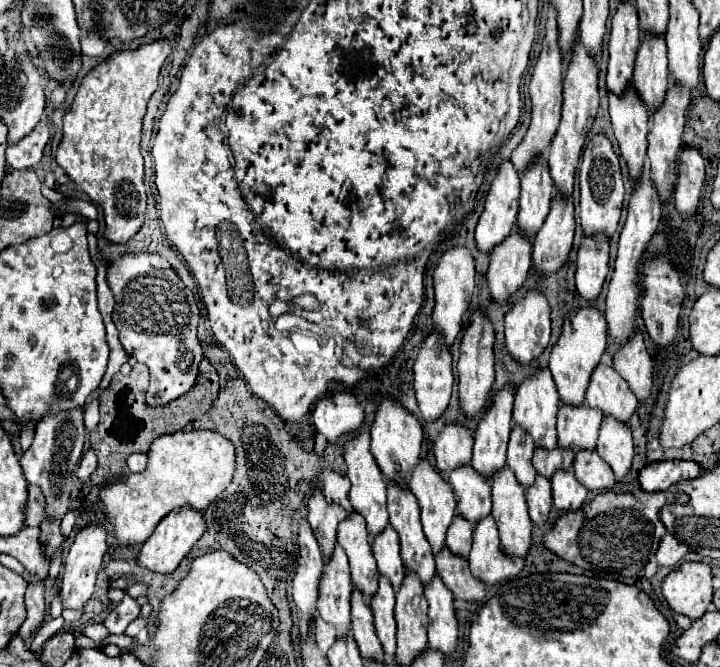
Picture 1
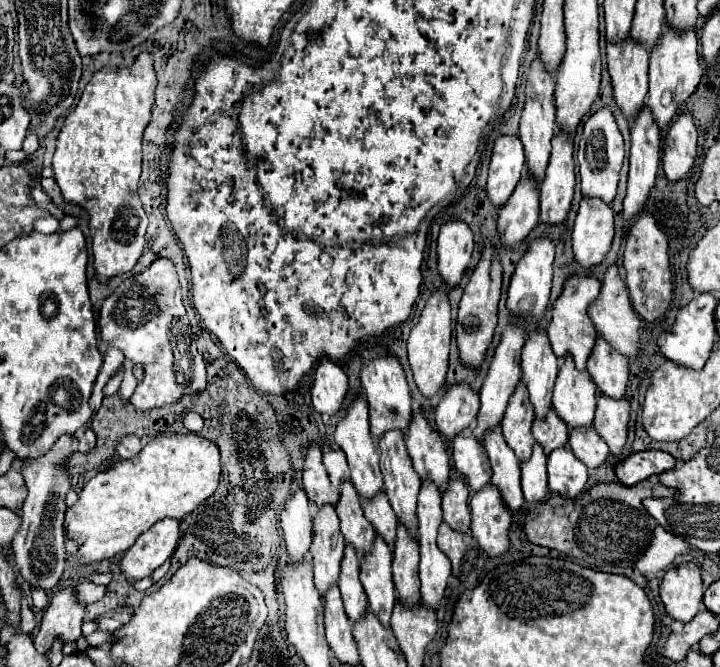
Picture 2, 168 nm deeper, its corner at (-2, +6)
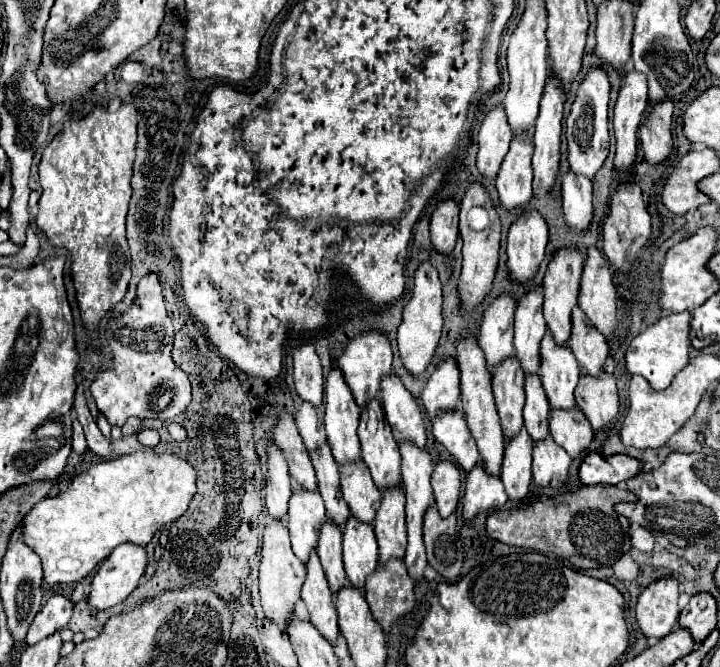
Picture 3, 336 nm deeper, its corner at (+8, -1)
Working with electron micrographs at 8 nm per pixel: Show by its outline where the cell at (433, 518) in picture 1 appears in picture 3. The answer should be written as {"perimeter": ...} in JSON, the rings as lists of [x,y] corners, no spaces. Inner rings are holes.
{"perimeter":[[[391,374],[381,380],[381,404],[385,416],[393,428],[393,438],[397,444],[413,442],[417,448],[427,446],[427,434],[421,418],[421,410],[409,390],[401,384],[401,380]]]}

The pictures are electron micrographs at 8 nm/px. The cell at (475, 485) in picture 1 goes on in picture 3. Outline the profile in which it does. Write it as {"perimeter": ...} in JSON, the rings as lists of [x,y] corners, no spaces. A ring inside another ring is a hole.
{"perimeter":[[[443,412],[433,422],[433,436],[449,450],[449,454],[463,468],[465,474],[479,464],[477,446],[469,436],[469,428],[461,412]]]}

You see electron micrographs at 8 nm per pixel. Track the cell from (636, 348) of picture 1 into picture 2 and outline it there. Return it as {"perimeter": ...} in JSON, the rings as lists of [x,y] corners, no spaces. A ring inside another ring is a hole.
{"perimeter":[[[609,265],[603,281],[601,281],[601,293],[595,301],[595,305],[591,305],[589,309],[589,317],[595,323],[597,333],[601,333],[619,353],[623,355],[637,355],[637,343],[639,343],[639,317],[633,311],[631,299],[629,299],[629,291],[625,287],[625,281],[621,279],[617,265]]]}

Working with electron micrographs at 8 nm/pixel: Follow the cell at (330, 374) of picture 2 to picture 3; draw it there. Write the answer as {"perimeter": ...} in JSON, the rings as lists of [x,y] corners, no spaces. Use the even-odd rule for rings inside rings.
{"perimeter":[[[305,344],[293,350],[293,366],[295,366],[293,378],[297,394],[301,396],[301,400],[319,408],[323,404],[325,394],[325,376],[313,344]]]}

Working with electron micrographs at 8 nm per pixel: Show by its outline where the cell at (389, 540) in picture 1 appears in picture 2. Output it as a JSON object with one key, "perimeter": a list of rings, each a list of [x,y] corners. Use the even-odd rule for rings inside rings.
{"perimeter":[[[381,493],[379,497],[363,499],[363,513],[371,521],[375,531],[389,543],[389,547],[393,547],[395,529],[397,529],[397,515],[389,505],[387,495]]]}

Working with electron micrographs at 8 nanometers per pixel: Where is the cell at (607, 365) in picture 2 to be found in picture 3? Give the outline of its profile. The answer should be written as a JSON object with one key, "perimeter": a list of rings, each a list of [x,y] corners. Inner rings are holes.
{"perimeter":[[[573,308],[573,336],[569,340],[569,348],[575,354],[583,374],[597,378],[605,370],[609,346],[605,342],[605,336],[593,328],[581,308]]]}

